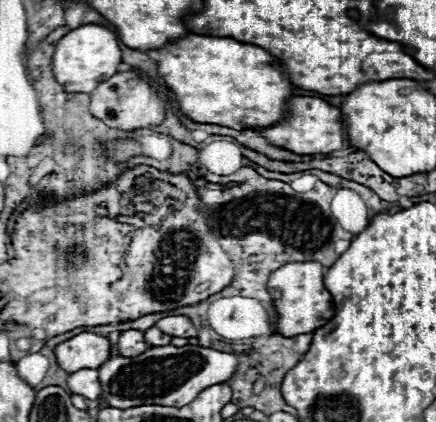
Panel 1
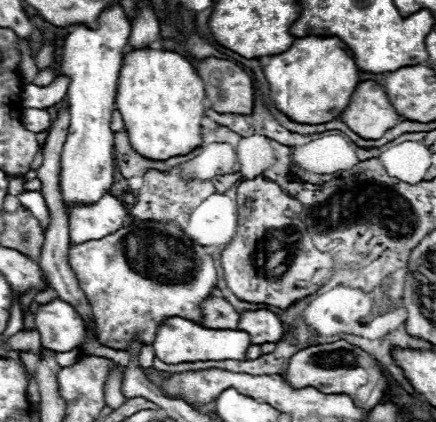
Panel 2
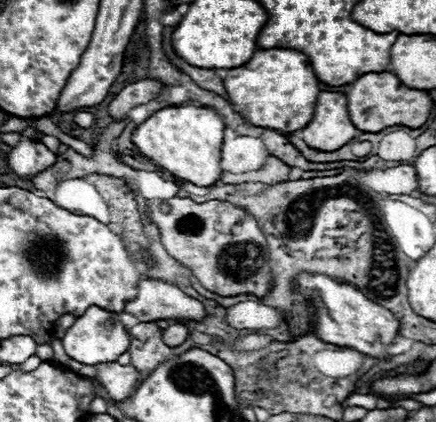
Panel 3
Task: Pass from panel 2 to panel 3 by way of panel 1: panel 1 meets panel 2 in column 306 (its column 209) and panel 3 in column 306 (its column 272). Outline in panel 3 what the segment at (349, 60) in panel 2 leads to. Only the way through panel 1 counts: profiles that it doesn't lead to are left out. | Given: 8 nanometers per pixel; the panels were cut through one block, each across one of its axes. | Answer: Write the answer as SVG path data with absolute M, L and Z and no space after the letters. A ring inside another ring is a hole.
M282 48L256 50L246 64L230 68L222 82L228 94L228 102L248 124L274 128L282 134L302 130L312 120L314 104L320 94L320 82L314 76L308 56Z

